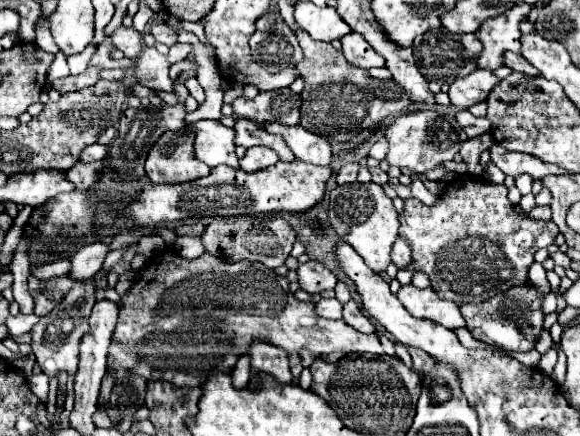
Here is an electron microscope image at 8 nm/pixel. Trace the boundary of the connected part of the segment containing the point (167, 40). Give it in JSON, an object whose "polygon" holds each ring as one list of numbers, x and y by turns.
{"polygon":[[162,22,152,24,150,32,152,32,152,36,156,38,156,42,162,42,162,44,166,44,166,46,172,46,172,44,178,42,178,34,176,34,176,30,170,28,168,24,162,24]]}

